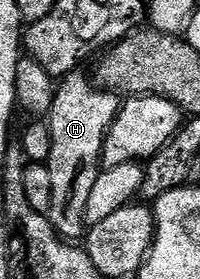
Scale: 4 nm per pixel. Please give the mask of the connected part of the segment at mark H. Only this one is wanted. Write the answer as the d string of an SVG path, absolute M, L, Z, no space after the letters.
M75 72L61 79L48 115L52 132L52 152L48 163L52 172L52 208L48 217L56 232L67 240L81 239L87 233L88 196L100 173L102 144L110 125L116 120L120 105L119 95L96 88L87 75L86 78L82 72Z

